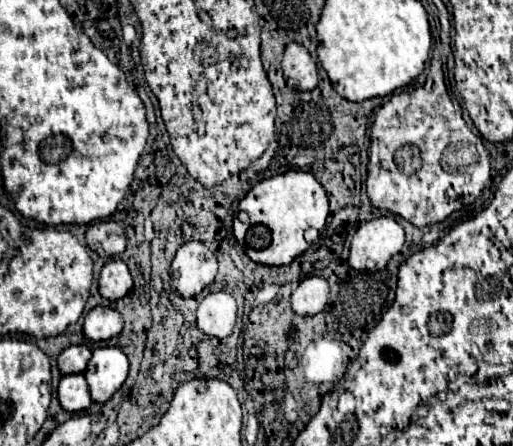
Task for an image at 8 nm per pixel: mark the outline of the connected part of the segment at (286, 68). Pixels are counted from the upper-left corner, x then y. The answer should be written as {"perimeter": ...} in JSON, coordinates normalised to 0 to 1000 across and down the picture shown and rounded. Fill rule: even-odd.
{"perimeter":[[[567,94],[552,121],[552,161],[563,197],[575,202],[610,202],[618,193],[618,143],[591,99]]]}

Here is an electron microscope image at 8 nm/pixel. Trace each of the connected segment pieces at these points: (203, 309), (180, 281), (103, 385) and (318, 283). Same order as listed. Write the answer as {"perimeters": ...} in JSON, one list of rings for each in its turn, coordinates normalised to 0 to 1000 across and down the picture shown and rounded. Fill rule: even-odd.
{"perimeters":[[[[407,655],[384,691],[384,731],[407,753],[446,753],[462,722],[462,677],[446,655]]],[[[368,538],[337,578],[333,637],[353,664],[388,659],[419,628],[423,601],[427,592],[411,556],[388,538]]],[[[205,776],[181,785],[170,830],[162,834],[173,861],[177,892],[185,901],[209,901],[244,857],[251,834],[251,807],[236,780]]],[[[606,619],[583,632],[579,650],[567,659],[571,700],[587,709],[614,709],[630,700],[641,673],[641,637],[626,619]]]]}

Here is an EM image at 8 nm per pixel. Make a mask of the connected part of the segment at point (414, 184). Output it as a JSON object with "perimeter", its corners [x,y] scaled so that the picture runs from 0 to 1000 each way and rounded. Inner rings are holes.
{"perimeter":[[[844,143],[840,161],[825,193],[809,202],[770,206],[754,233],[731,256],[723,283],[723,327],[719,327],[719,372],[715,372],[715,439],[731,466],[758,471],[813,511],[832,502],[864,498],[879,475],[922,457],[945,413],[957,399],[953,341],[942,332],[934,309],[914,291],[899,251],[887,251],[887,238],[867,197],[867,175],[860,143]]]}

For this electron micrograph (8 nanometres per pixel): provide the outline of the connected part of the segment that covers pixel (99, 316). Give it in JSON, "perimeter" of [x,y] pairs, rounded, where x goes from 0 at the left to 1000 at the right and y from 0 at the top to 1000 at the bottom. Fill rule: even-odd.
{"perimeter":[[[185,686],[162,726],[162,744],[173,762],[212,762],[240,740],[240,709],[212,686]]]}

